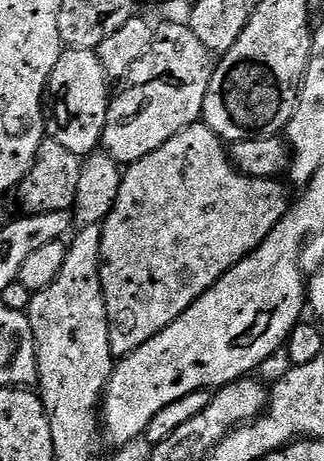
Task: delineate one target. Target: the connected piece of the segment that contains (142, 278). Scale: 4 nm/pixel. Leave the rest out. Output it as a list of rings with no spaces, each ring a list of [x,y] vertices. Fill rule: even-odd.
[[[203,121],[192,123],[187,129],[183,129],[171,141],[167,141],[155,153],[143,157],[139,161],[128,164],[124,168],[121,184],[119,185],[119,197],[115,201],[115,209],[106,217],[105,222],[100,224],[101,229],[101,288],[105,294],[105,308],[109,319],[109,336],[111,337],[111,349],[114,358],[122,359],[131,352],[150,340],[155,334],[167,329],[171,321],[175,321],[194,303],[223,273],[227,273],[240,259],[245,259],[263,242],[275,229],[275,225],[283,218],[285,212],[291,206],[291,199],[285,196],[284,182],[277,179],[260,179],[250,177],[238,171],[233,165],[230,148],[224,139],[217,134]]]

